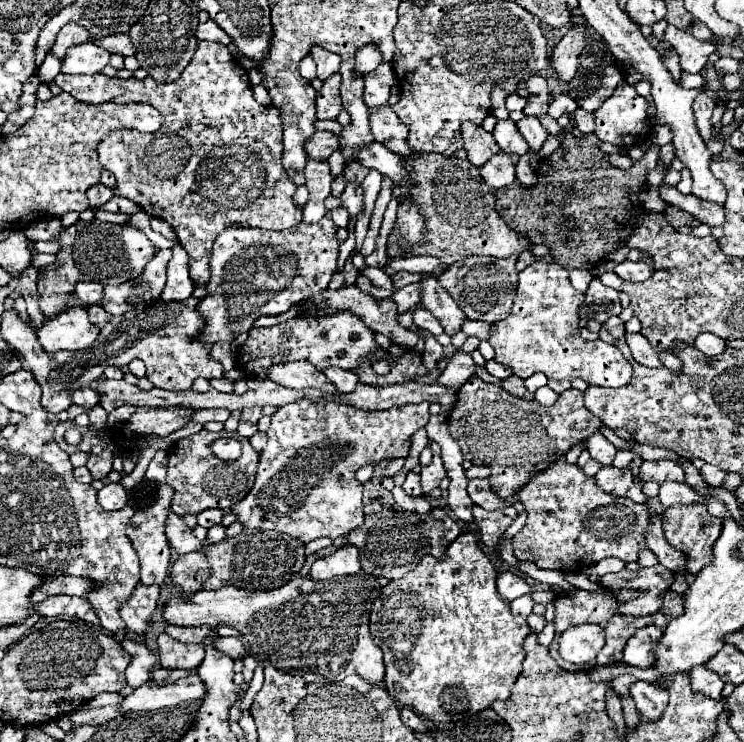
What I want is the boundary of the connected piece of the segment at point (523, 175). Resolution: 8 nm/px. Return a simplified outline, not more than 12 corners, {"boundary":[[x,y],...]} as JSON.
{"boundary":[[532,151],[516,165],[516,179],[520,185],[534,185],[536,177],[528,165]]}

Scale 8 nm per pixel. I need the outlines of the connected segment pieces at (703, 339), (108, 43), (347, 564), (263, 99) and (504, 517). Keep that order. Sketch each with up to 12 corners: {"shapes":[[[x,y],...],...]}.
{"shapes":[[[702,333],[696,347],[706,355],[726,351],[726,341],[712,333]],[[126,35],[94,39],[108,53],[134,55],[134,45]],[[344,545],[312,563],[312,579],[354,575],[358,549]],[[264,85],[253,86],[254,99],[260,105],[272,103],[268,89]],[[474,505],[482,543],[496,547],[518,513],[512,505],[492,513]]]}

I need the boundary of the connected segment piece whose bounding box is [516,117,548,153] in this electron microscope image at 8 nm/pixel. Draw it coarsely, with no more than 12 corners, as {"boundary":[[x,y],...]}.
{"boundary":[[534,117],[516,123],[534,153],[542,149],[548,133]]}

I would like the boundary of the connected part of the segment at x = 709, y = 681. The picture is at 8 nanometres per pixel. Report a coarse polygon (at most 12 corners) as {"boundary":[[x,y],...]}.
{"boundary":[[706,667],[690,671],[694,693],[720,699],[724,683]]}

